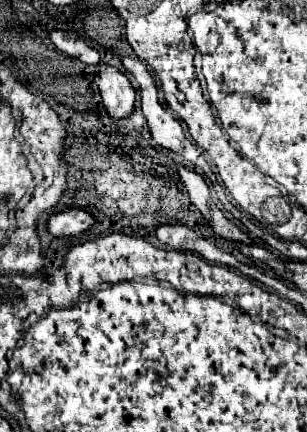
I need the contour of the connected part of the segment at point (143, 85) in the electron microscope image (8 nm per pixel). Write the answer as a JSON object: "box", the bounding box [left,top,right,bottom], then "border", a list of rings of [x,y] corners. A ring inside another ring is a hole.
{"box":[123,57,217,185],"border":[[[123,57],[123,67],[125,67],[125,71],[131,73],[131,75],[135,77],[135,81],[139,83],[139,89],[141,89],[141,107],[143,107],[143,115],[145,115],[145,119],[147,119],[147,123],[149,123],[149,131],[151,131],[153,141],[155,141],[157,145],[161,145],[161,147],[165,147],[165,149],[169,149],[169,151],[181,155],[181,157],[183,157],[187,163],[191,163],[197,171],[201,171],[203,175],[207,175],[207,177],[213,181],[213,185],[217,185],[217,179],[215,179],[215,175],[213,175],[213,171],[211,171],[211,165],[205,161],[201,149],[199,149],[197,145],[193,145],[193,143],[187,139],[187,135],[183,133],[183,127],[181,127],[181,123],[177,121],[177,117],[175,117],[171,111],[167,111],[167,109],[159,103],[159,93],[157,93],[157,87],[155,87],[155,79],[153,79],[153,75],[149,73],[147,65],[145,65],[141,59]]]}

